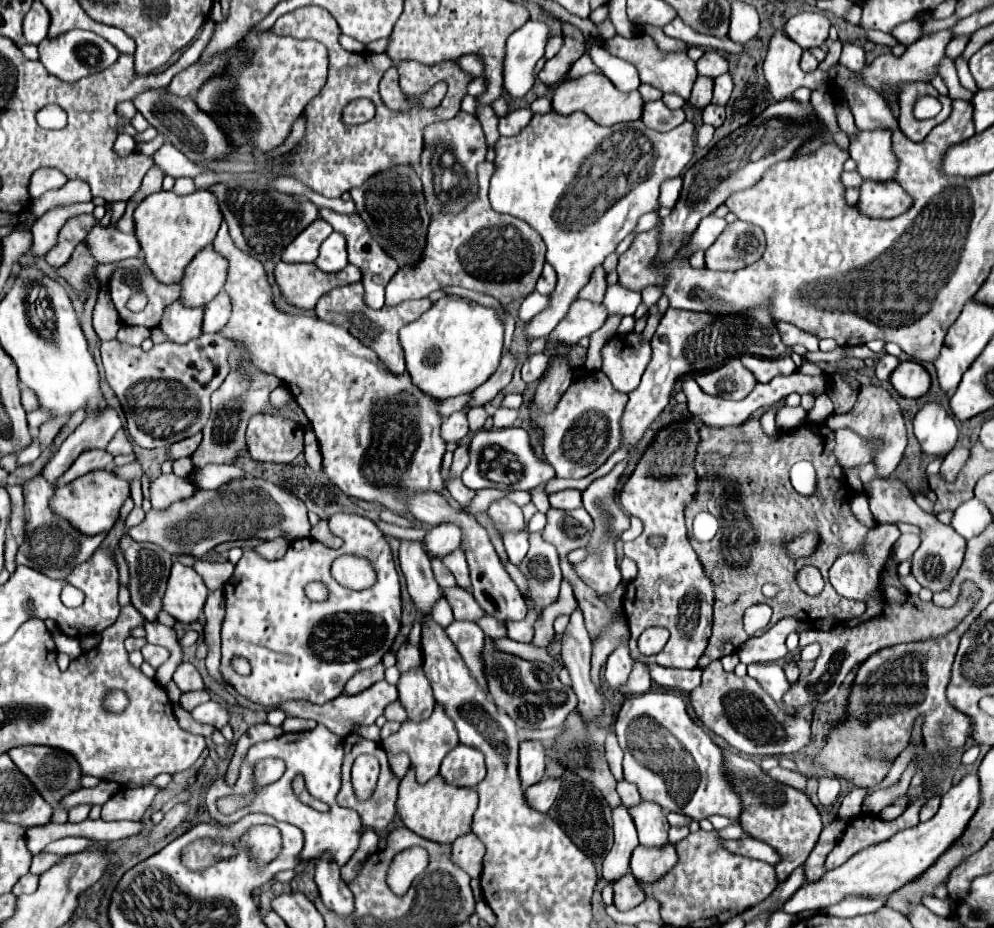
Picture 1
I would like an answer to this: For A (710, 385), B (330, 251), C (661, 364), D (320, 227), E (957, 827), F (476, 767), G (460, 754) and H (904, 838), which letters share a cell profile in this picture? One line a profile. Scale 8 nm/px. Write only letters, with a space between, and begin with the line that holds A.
A
B
C
D
E H
F G

